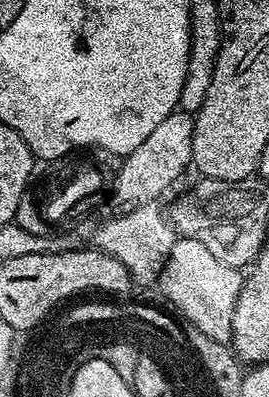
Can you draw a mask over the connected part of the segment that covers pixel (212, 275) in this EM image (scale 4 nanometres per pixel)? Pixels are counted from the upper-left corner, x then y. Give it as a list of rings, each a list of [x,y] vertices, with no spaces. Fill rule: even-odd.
[[[179,237],[176,240],[156,281],[161,296],[186,318],[189,325],[221,343],[231,339],[230,318],[242,284],[243,275],[239,269],[219,262],[202,242],[188,237]]]

